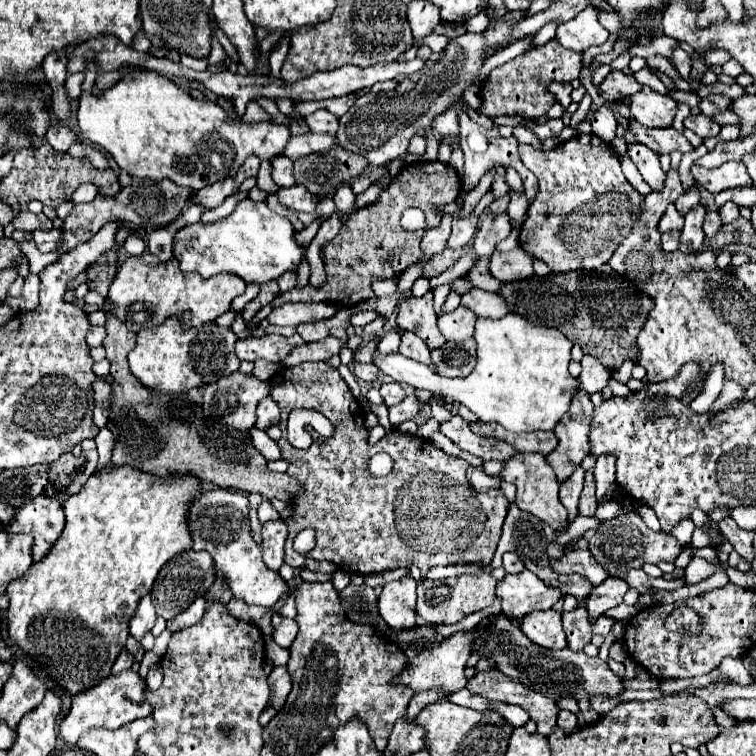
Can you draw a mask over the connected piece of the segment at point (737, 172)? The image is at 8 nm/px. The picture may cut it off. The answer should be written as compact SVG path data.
M728 161L718 169L704 169L698 165L692 165L692 175L694 175L694 181L704 189L708 189L710 193L720 193L722 189L742 187L752 183L746 167L740 161Z

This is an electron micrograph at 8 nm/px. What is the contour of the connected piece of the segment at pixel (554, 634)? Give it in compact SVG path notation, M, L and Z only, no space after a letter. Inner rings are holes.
M556 609L534 611L534 613L524 615L520 619L520 629L532 643L536 643L540 647L548 647L548 649L566 647L560 613Z

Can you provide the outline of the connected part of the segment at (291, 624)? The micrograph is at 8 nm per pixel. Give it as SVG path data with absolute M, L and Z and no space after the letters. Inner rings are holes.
M282 619L280 627L276 627L276 631L274 631L274 641L280 647L288 649L292 645L292 641L296 639L296 635L298 635L298 623L294 619Z

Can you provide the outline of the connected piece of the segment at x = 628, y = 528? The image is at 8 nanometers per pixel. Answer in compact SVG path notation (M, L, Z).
M632 511L600 523L596 535L590 539L590 553L612 577L614 575L624 577L630 569L640 569L646 563L660 563L660 561L674 563L674 559L680 555L680 543L670 535L654 533L652 529L646 527L642 517Z

